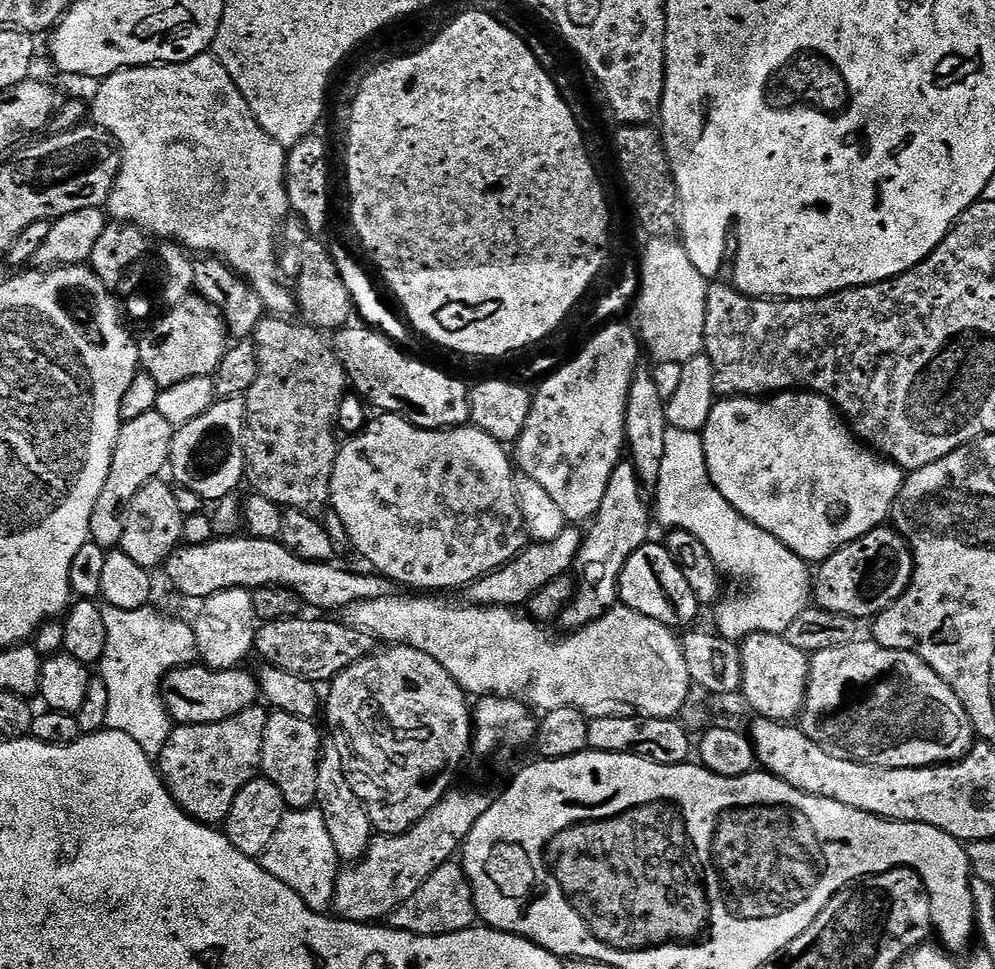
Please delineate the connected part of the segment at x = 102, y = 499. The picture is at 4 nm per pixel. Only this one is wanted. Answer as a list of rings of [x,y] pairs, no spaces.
[[[157,410],[142,414],[142,418],[121,423],[110,462],[110,474],[106,478],[106,486],[102,486],[102,494],[98,494],[98,502],[90,520],[90,540],[98,547],[119,549],[124,534],[124,520],[133,498],[142,490],[142,486],[157,479],[163,473],[160,471],[169,467],[168,455],[172,449],[173,435],[173,424]]]

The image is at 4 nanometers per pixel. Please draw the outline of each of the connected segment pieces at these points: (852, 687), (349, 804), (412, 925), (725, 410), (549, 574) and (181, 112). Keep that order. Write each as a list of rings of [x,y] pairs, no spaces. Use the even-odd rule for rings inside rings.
[[[868,638],[858,640],[850,646],[838,646],[830,650],[822,650],[811,657],[808,669],[808,698],[804,701],[802,709],[802,727],[809,736],[823,741],[833,753],[845,756],[848,760],[873,764],[879,768],[934,768],[938,764],[950,764],[963,760],[972,751],[978,740],[966,706],[962,706],[958,694],[954,694],[954,690],[925,660],[918,658],[912,652],[899,652],[898,650],[882,648]]]
[[[334,742],[325,743],[322,748],[316,804],[326,822],[326,830],[330,830],[330,838],[334,842],[334,850],[340,861],[355,862],[364,857],[368,852],[369,844],[374,839],[374,829],[366,814],[366,806],[358,798],[358,794],[354,794],[354,786],[350,786],[350,778],[346,778],[340,747]]]
[[[449,862],[438,866],[438,870],[410,894],[408,901],[392,913],[390,924],[403,932],[413,932],[415,936],[441,936],[471,928],[477,920],[472,883],[464,872],[463,863]]]
[[[807,390],[781,392],[771,398],[733,396],[717,399],[716,405],[710,410],[710,418],[706,422],[702,435],[708,473],[714,486],[722,494],[722,498],[726,498],[726,502],[730,502],[730,506],[734,506],[734,510],[738,510],[746,519],[757,524],[759,528],[774,534],[783,544],[809,562],[822,562],[834,555],[842,546],[862,538],[870,530],[881,527],[891,517],[892,507],[898,498],[900,487],[904,484],[905,473],[898,465],[861,443],[842,419],[840,413],[832,407],[830,401],[824,396],[818,396]]]
[[[569,526],[545,544],[529,543],[524,551],[520,552],[510,562],[506,562],[498,570],[478,578],[467,588],[463,589],[462,596],[469,604],[477,604],[479,608],[511,608],[519,609],[527,605],[534,594],[538,594],[554,578],[567,576],[573,570],[580,555],[582,532],[579,527]]]
[[[205,54],[190,58],[181,64],[157,64],[147,68],[123,68],[121,72],[116,72],[113,76],[103,77],[99,84],[100,89],[97,90],[96,97],[92,100],[92,108],[90,104],[90,120],[92,116],[91,123],[95,127],[109,132],[116,142],[116,147],[120,149],[120,173],[116,179],[116,185],[113,186],[111,194],[108,195],[107,215],[113,221],[132,224],[149,237],[155,238],[157,236],[160,240],[168,240],[164,242],[171,242],[189,253],[204,252],[200,254],[207,254],[212,258],[222,258],[225,264],[230,265],[237,274],[247,280],[248,285],[258,294],[258,298],[262,298],[265,309],[269,313],[279,313],[276,311],[279,310],[280,304],[290,300],[289,289],[287,292],[280,285],[279,278],[276,277],[276,235],[280,232],[280,223],[287,216],[290,216],[288,206],[288,157],[285,148],[278,142],[274,142],[274,138],[270,138],[270,134],[266,134],[266,130],[262,130],[262,126],[258,126],[246,98],[242,98],[238,86],[234,86],[230,74],[226,74],[222,62],[217,60],[215,55]]]

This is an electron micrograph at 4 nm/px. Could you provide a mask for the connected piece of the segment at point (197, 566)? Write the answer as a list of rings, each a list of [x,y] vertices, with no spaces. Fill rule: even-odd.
[[[237,534],[227,538],[214,538],[208,544],[181,546],[169,558],[166,571],[168,580],[184,596],[203,602],[222,590],[231,588],[288,588],[312,608],[343,610],[351,604],[391,596],[393,581],[379,575],[363,576],[360,572],[347,572],[335,568],[335,563],[320,563],[298,557],[279,539],[258,540],[255,536]]]

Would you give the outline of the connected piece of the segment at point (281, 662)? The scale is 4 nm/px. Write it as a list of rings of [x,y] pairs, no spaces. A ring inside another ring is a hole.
[[[297,618],[295,620],[269,620],[256,633],[255,651],[260,652],[261,661],[265,665],[272,665],[280,668],[291,675],[298,675],[302,679],[315,682],[331,682],[335,680],[336,675],[345,672],[350,666],[354,666],[360,660],[367,660],[373,655],[374,637],[370,634],[350,627],[349,624],[336,620],[304,620]]]

